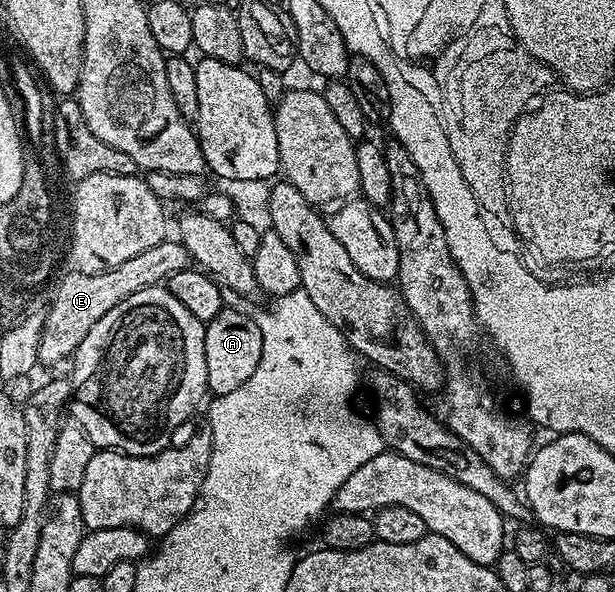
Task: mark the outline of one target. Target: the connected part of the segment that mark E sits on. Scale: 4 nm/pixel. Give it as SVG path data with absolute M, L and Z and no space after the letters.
M165 240L154 244L154 248L146 248L146 252L138 252L131 260L118 264L118 268L110 268L100 272L98 276L70 277L60 289L56 299L48 327L44 333L44 343L39 344L39 365L56 366L59 362L67 363L75 355L76 350L86 340L86 332L114 308L114 304L122 304L126 296L134 296L134 292L142 292L148 286L161 285L171 274L177 274L193 265L190 252L186 252L179 240Z

